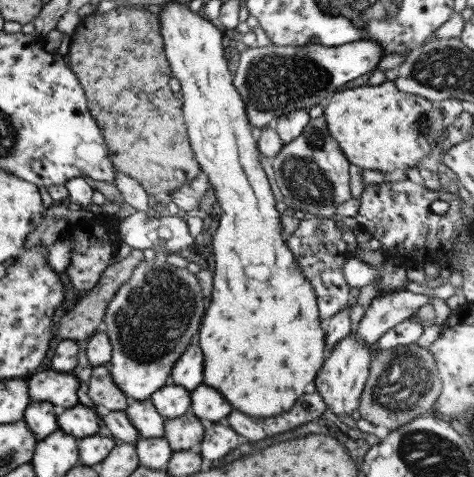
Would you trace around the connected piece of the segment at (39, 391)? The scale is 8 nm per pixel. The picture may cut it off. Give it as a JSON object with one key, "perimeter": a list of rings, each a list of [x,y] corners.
{"perimeter":[[[44,369],[28,377],[28,395],[32,403],[48,403],[56,410],[72,407],[78,402],[76,391],[79,380],[72,371],[54,371]]]}

